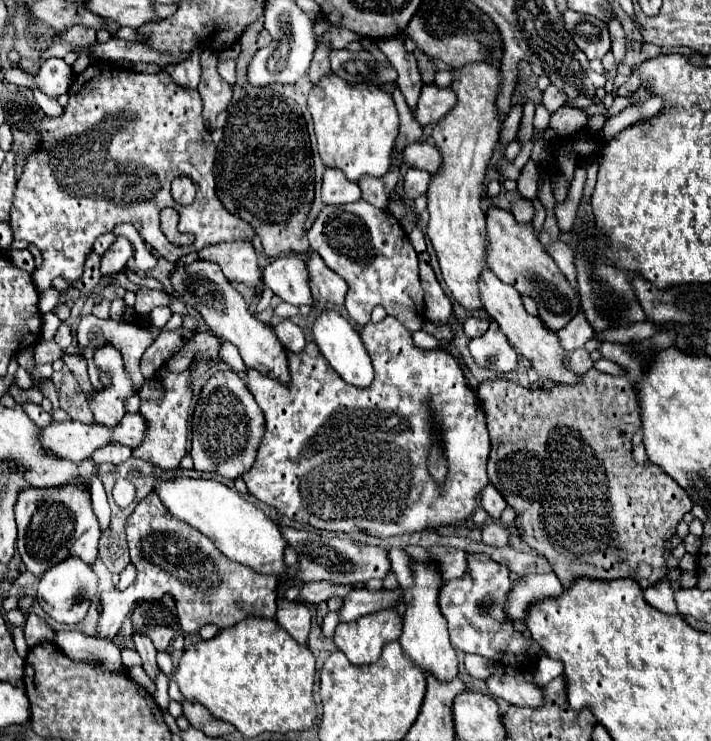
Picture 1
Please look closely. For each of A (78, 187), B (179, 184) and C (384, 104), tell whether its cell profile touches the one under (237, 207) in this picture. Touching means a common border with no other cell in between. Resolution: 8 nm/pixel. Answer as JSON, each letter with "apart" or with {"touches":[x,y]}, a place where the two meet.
{"A":{"touches":[221,202]},"B":"apart","C":{"touches":[307,106]}}

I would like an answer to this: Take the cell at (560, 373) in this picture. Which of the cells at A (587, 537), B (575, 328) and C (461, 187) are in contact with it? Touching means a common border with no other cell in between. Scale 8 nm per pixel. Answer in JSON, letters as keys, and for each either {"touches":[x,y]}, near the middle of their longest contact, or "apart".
{"A":{"touches":[570,383]},"B":{"touches":[561,343]},"C":{"touches":[479,288]}}

